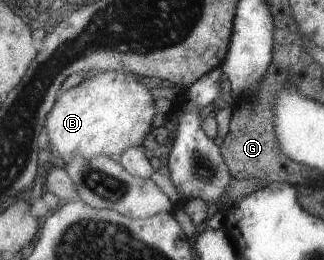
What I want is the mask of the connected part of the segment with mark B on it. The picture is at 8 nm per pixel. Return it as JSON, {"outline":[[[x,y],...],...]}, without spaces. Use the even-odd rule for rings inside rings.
{"outline":[[[100,71],[86,77],[71,89],[61,92],[57,103],[48,115],[47,133],[49,144],[56,155],[64,160],[69,159],[74,153],[79,152],[85,159],[90,160],[96,155],[106,155],[118,158],[129,148],[143,147],[147,133],[151,131],[151,121],[157,109],[147,85],[141,83],[140,76],[133,72]]]}

